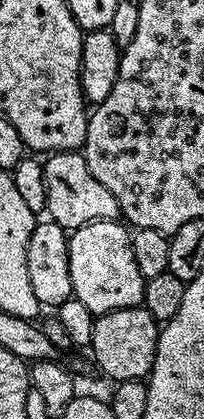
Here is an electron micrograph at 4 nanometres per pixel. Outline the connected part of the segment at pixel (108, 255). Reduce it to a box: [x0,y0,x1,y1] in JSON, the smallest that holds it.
[69,219,146,316]

